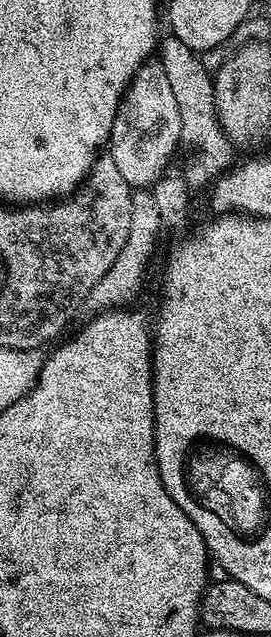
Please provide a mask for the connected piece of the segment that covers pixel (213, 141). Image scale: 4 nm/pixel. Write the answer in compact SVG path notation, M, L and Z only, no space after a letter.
M173 36L164 37L157 46L158 61L163 63L165 68L165 77L169 79L169 85L173 96L177 99L177 109L181 112L181 124L183 125L183 133L186 141L191 141L195 145L195 151L191 154L191 159L185 167L186 183L191 188L196 186L210 187L220 174L231 169L233 159L231 159L231 149L233 143L222 130L219 129L219 117L215 111L215 83L213 81L212 71L203 67L203 62L198 53L189 48L189 44L181 44L181 40L177 40Z

